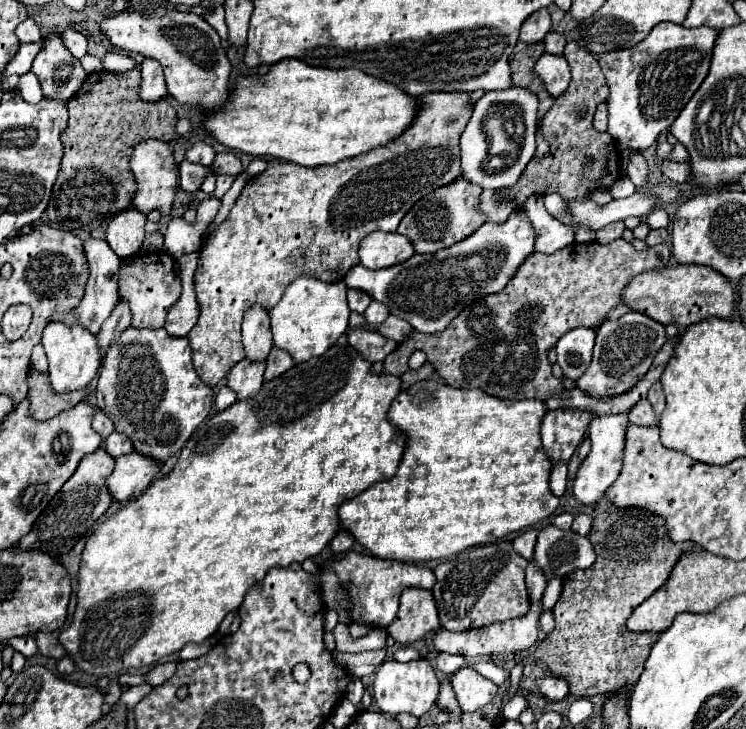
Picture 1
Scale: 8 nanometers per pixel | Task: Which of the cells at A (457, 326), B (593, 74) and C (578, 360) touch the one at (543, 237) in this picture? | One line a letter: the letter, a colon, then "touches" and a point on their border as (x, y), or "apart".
A: touches (554, 251)
B: touches (530, 196)
C: apart

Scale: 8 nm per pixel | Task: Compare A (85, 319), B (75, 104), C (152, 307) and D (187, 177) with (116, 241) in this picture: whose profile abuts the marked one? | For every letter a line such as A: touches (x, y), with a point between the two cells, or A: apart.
A: touches (110, 248)
B: touches (116, 214)
C: touches (132, 256)
D: apart

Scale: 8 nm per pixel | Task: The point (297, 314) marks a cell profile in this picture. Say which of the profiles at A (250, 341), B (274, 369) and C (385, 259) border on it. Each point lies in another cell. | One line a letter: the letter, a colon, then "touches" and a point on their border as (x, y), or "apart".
A: touches (270, 328)
B: touches (286, 351)
C: apart

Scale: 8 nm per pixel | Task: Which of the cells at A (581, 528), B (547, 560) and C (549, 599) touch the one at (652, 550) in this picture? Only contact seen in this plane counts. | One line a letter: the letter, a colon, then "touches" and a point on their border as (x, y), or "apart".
A: touches (591, 526)
B: touches (587, 567)
C: touches (560, 592)

